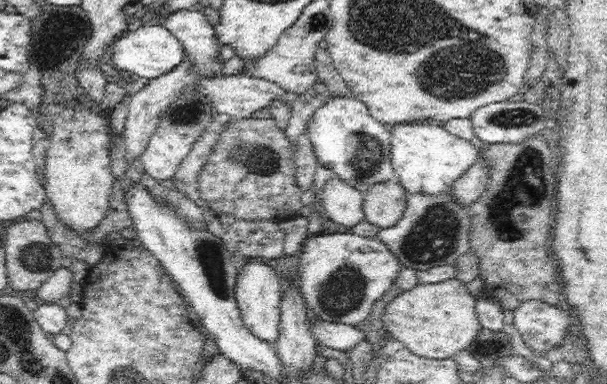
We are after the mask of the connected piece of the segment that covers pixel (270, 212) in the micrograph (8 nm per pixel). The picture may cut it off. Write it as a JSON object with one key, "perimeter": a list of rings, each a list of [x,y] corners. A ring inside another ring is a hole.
{"perimeter":[[[233,118],[219,134],[211,157],[207,159],[203,171],[199,173],[198,188],[200,196],[215,213],[234,215],[245,221],[287,220],[299,215],[303,190],[296,184],[295,160],[291,151],[291,142],[283,129],[277,127],[275,118]]]}

